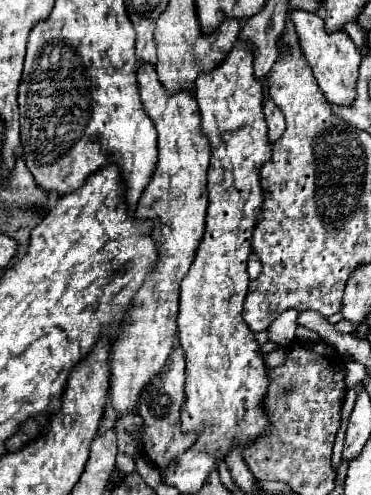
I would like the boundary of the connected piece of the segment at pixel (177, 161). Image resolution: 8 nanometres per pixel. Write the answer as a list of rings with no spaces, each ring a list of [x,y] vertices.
[[[141,66],[137,70],[137,82],[141,90],[141,102],[147,116],[153,120],[159,134],[159,162],[155,174],[145,188],[137,218],[153,222],[153,242],[157,242],[157,262],[143,286],[133,296],[131,308],[123,318],[121,330],[113,344],[111,358],[111,390],[113,406],[119,412],[117,444],[127,456],[137,460],[141,456],[141,416],[137,416],[137,402],[141,390],[157,376],[171,350],[177,344],[177,306],[179,306],[179,284],[189,270],[199,242],[205,234],[205,210],[207,210],[207,170],[211,158],[211,146],[201,130],[201,116],[197,102],[187,92],[169,96],[161,86],[153,66]]]

